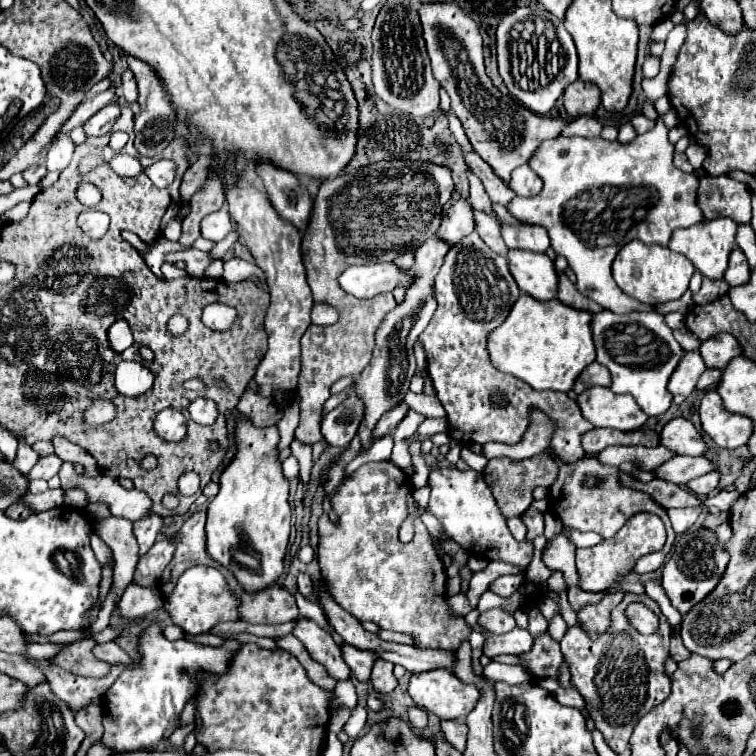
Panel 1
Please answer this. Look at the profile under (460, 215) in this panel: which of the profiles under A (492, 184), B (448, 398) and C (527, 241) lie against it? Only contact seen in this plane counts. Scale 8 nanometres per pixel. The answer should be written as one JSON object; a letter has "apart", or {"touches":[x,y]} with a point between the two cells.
{"A":"apart","B":{"touches":[463,237]},"C":"apart"}

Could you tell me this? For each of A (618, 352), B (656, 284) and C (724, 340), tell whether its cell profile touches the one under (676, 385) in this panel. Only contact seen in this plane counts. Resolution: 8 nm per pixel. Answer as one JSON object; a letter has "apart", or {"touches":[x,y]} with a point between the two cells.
{"A":{"touches":[671,375]},"B":"apart","C":{"touches":[702,358]}}

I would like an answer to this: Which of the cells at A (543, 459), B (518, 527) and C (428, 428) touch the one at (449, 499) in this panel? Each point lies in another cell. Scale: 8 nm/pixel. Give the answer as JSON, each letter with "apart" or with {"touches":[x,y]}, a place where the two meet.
{"A":{"touches":[493,495]},"B":{"touches":[511,531]},"C":"apart"}

